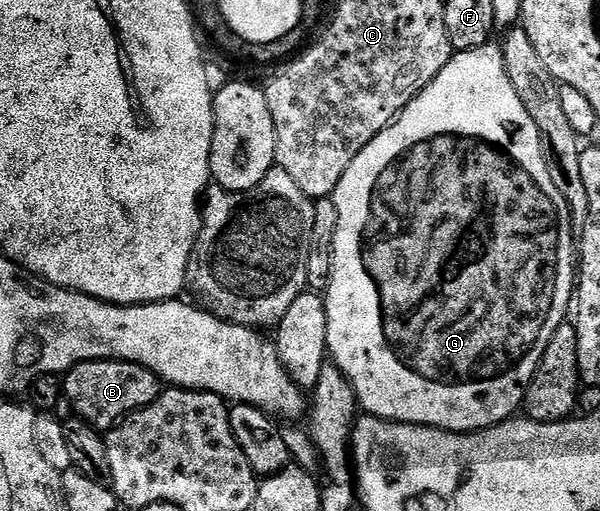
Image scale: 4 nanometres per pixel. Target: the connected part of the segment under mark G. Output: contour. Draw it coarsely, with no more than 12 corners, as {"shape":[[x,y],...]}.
{"shape":[[489,43],[334,194],[359,408],[513,416],[578,280]]}

